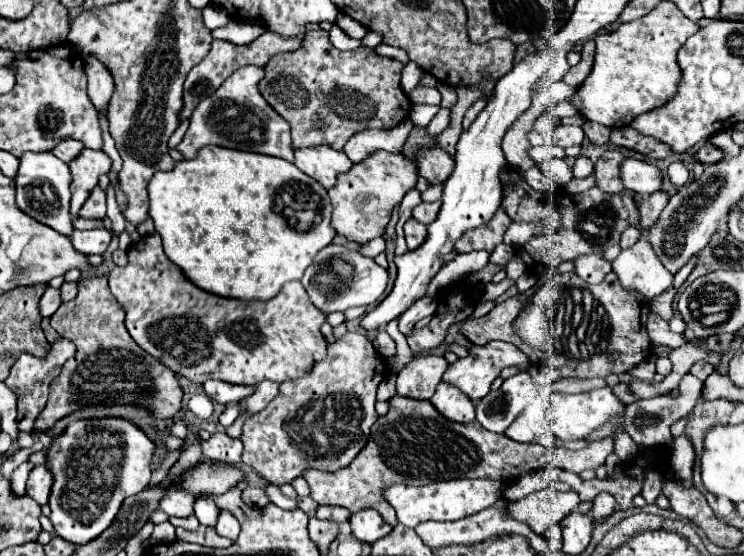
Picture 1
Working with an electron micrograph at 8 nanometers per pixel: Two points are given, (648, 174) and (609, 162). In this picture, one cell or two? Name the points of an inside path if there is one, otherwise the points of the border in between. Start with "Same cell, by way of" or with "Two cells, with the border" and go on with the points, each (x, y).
Two cells, with the border (625, 190), (620, 177), (620, 165), (626, 157)

